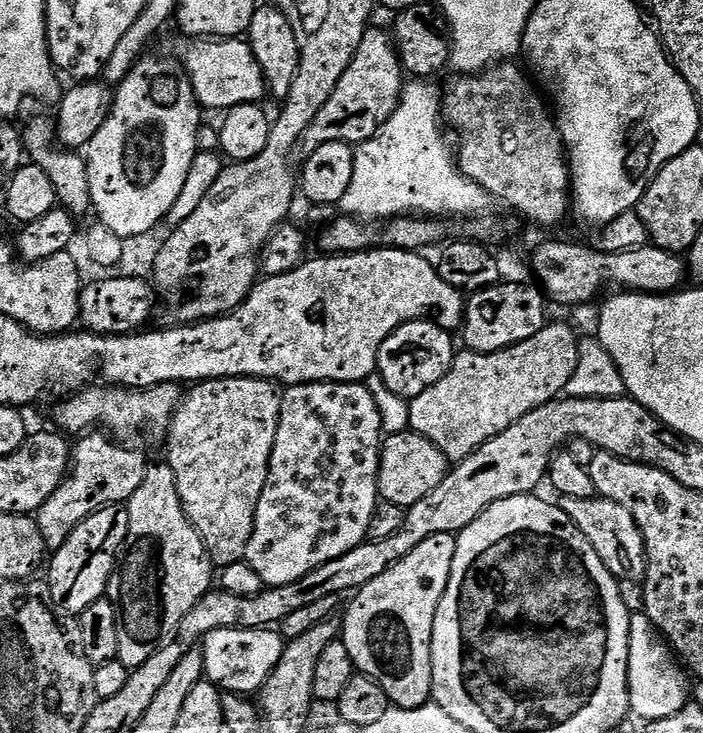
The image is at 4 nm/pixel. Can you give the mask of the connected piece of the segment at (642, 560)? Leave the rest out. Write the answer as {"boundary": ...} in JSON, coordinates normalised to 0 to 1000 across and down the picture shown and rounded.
{"boundary":[[[801,679],[802,700],[819,714],[822,723],[834,729],[839,745],[845,745],[851,761],[871,779],[878,791],[915,793],[922,782],[922,761],[916,757],[916,735],[890,690],[879,690],[879,685],[849,679],[846,682],[818,682]]]}

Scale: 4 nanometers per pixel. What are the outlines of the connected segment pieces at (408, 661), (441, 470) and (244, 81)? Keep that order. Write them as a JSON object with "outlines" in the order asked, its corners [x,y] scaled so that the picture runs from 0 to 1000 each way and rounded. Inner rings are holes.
{"outlines":[[[[644,727],[606,734],[549,783],[515,799],[496,817],[495,836],[486,840],[486,872],[508,918],[535,928],[565,966],[595,969],[615,955],[615,861],[647,749]]],[[[589,588],[568,589],[559,595],[548,593],[541,608],[541,634],[538,636],[538,668],[541,670],[541,682],[548,688],[559,688],[560,690],[572,690],[576,696],[589,690],[589,685],[600,685],[600,679],[606,679],[612,674],[617,674],[617,668],[623,668],[640,643],[640,629],[634,625],[634,619],[629,619],[629,614],[623,614],[623,608],[617,608],[617,603],[612,603],[606,596],[596,595]]],[[[267,52],[260,56],[253,80],[276,117],[279,135],[292,149],[326,150],[346,142],[363,142],[378,131],[376,102],[358,65],[341,52]]]]}

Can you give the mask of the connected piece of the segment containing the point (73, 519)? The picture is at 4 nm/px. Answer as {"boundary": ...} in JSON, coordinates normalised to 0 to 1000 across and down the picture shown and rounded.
{"boundary":[[[119,592],[112,596],[100,617],[100,637],[91,656],[60,685],[60,690],[48,701],[54,723],[60,729],[60,739],[70,754],[77,754],[91,744],[94,734],[105,729],[105,723],[128,701],[141,693],[181,689],[182,682],[202,663],[202,652],[208,652],[213,637],[199,617],[188,611],[175,611],[175,604],[166,603],[158,593]]]}

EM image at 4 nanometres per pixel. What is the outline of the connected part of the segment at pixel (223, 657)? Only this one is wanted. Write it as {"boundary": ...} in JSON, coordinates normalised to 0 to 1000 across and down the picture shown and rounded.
{"boundary":[[[387,857],[299,859],[299,865],[293,865],[287,874],[290,921],[314,945],[331,944],[340,950],[357,951],[368,945],[384,925],[390,909],[395,909],[405,877],[397,861]]]}

